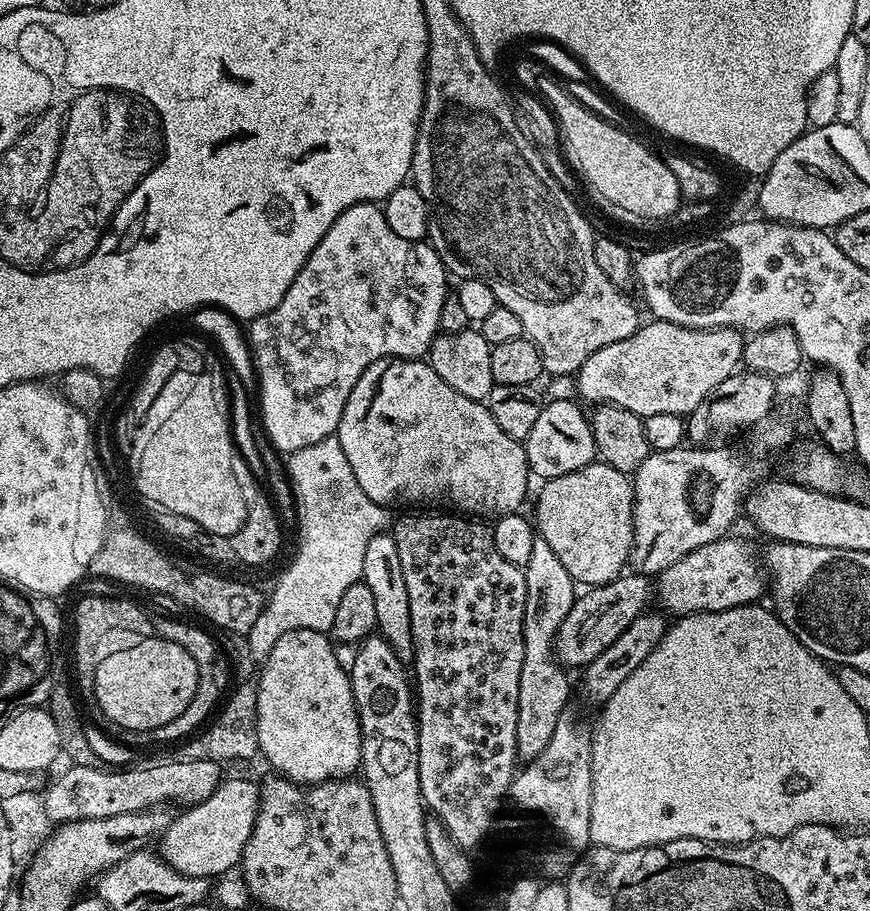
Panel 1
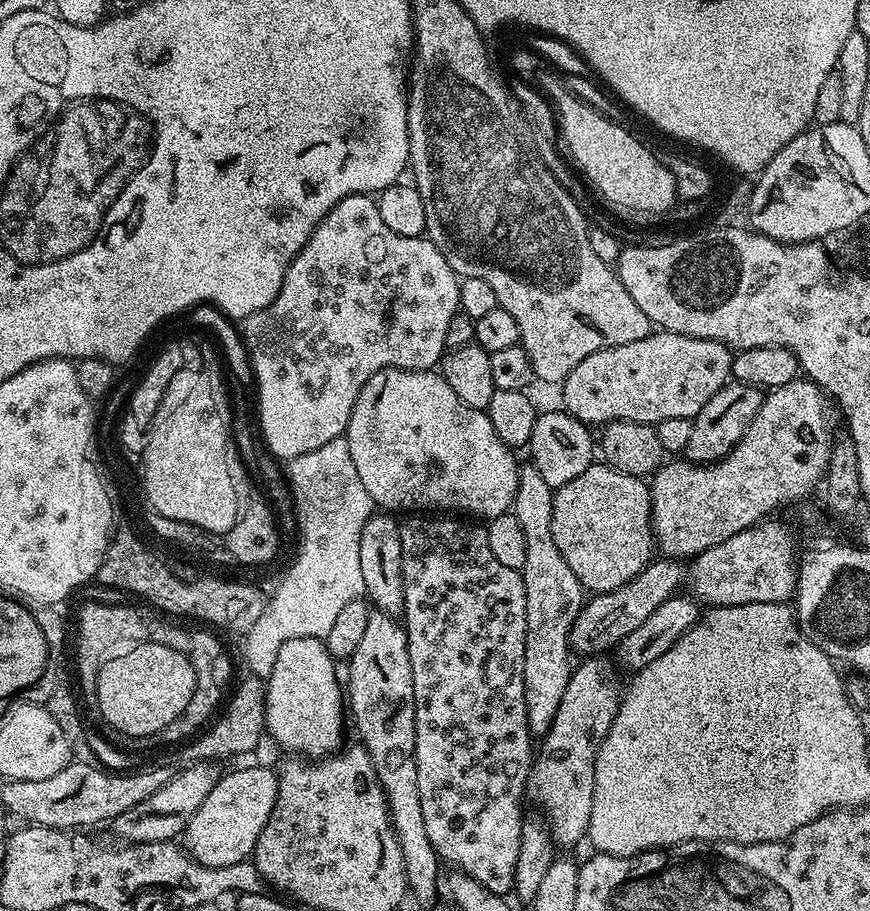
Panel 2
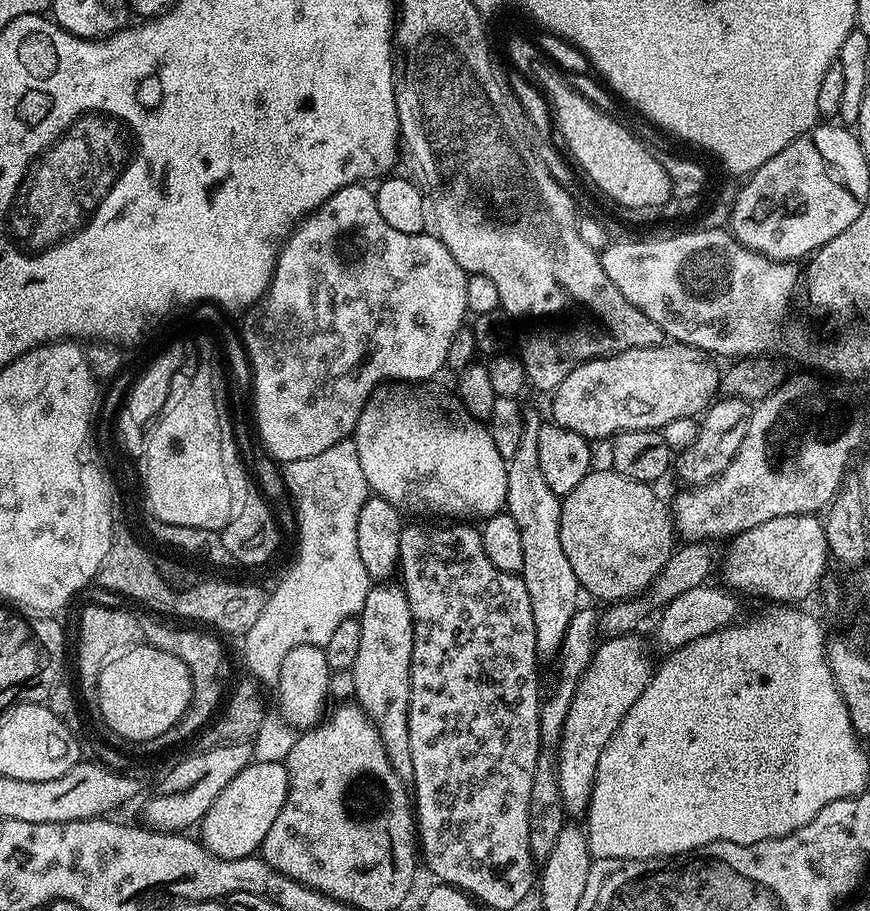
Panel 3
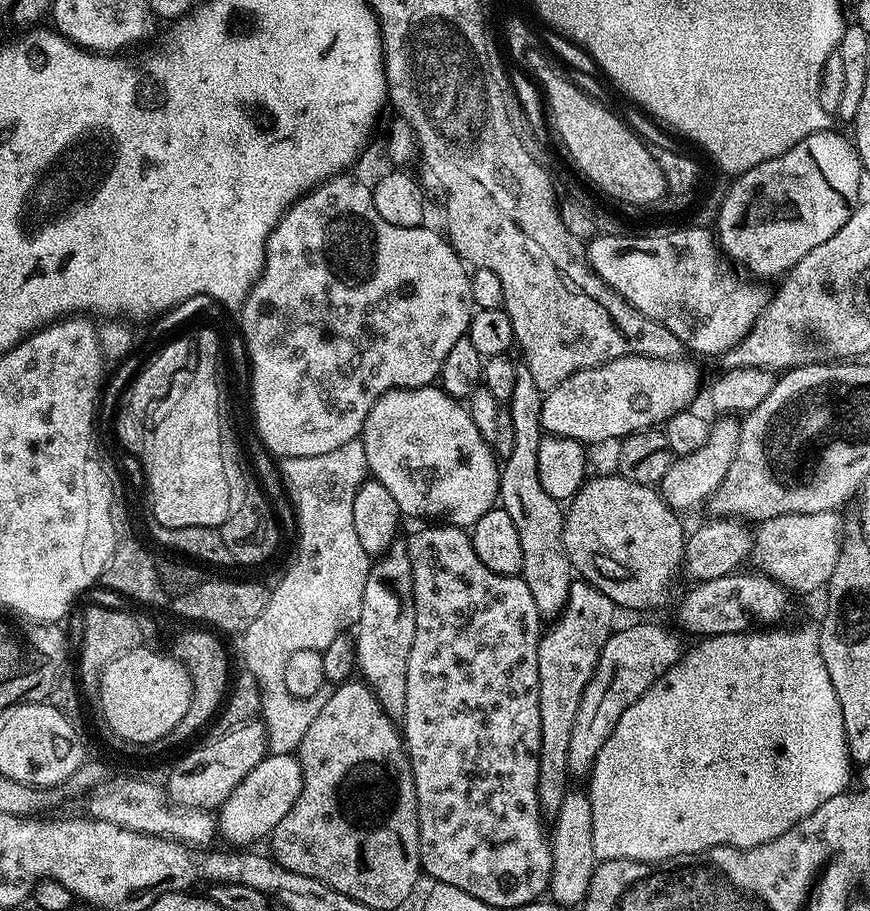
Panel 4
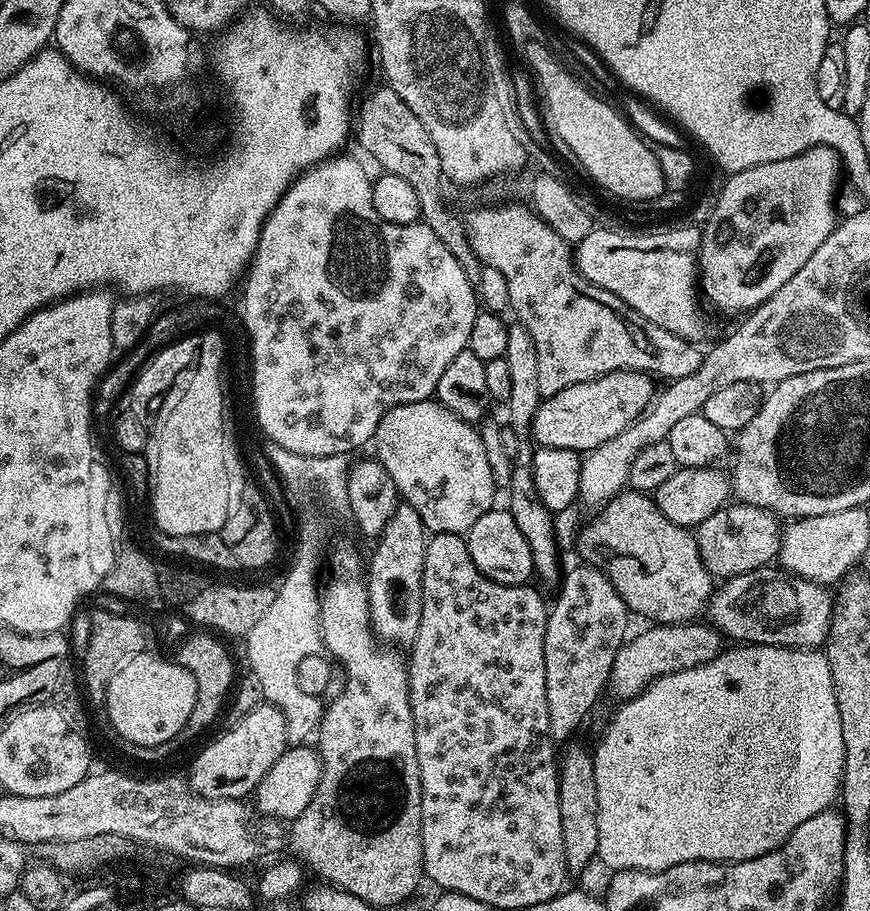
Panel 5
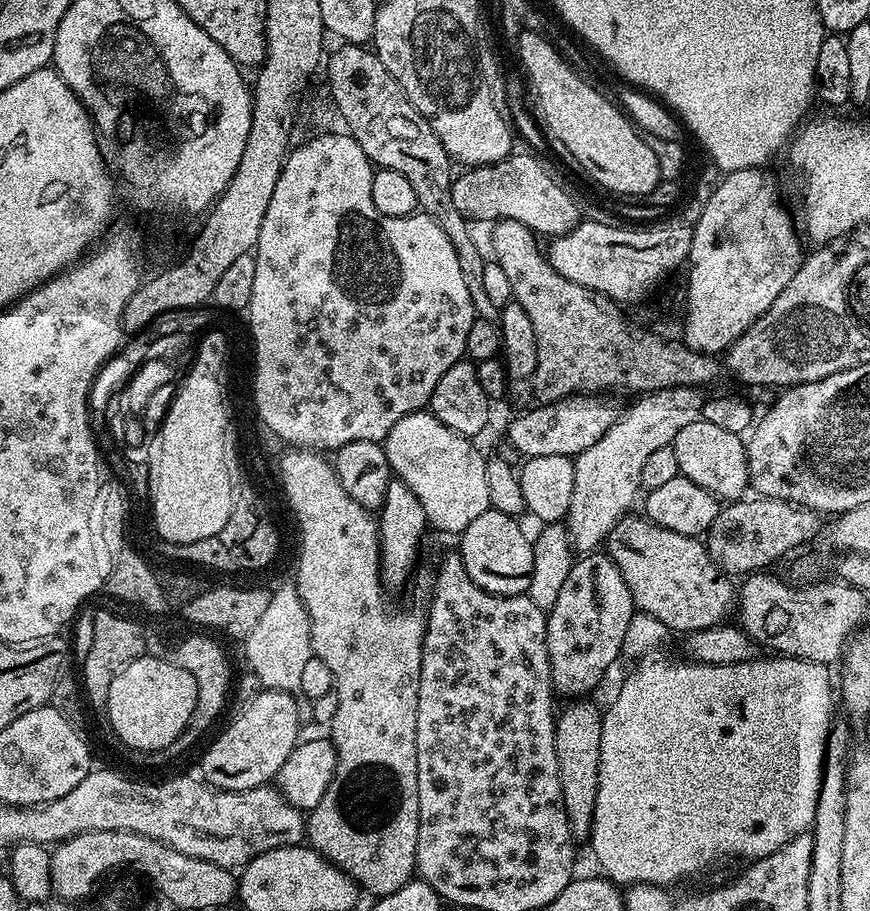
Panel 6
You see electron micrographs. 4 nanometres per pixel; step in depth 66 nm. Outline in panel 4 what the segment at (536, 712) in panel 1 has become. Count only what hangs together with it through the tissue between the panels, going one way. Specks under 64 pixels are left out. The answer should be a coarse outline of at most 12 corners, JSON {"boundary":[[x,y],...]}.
{"boundary":[[528,367],[506,401],[514,450],[498,504],[522,538],[541,617],[566,606],[566,512],[538,479],[544,393]]}

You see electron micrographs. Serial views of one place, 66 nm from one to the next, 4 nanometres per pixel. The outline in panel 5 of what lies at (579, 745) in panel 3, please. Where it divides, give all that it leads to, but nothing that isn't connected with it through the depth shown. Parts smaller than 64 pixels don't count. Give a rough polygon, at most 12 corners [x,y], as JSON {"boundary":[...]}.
{"boundary":[[707,622],[629,635],[608,679],[621,701],[720,655]]}

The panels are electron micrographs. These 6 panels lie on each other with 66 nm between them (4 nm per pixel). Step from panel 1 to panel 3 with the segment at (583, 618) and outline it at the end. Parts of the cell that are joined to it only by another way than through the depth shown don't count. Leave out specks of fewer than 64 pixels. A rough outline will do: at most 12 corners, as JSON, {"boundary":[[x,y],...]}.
{"boundary":[[684,542],[643,594],[609,603],[605,637],[629,635],[648,611],[694,590],[717,567],[708,542]]}

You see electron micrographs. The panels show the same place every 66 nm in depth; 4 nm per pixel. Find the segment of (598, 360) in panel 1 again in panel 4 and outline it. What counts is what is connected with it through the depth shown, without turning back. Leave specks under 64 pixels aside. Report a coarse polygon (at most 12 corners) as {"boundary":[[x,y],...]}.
{"boundary":[[623,356],[544,393],[549,436],[619,441],[683,412],[688,361]]}

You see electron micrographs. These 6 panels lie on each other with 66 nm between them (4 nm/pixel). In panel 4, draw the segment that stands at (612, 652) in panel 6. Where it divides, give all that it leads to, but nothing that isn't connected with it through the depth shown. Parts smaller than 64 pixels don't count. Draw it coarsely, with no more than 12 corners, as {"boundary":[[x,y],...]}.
{"boundary":[[573,579],[538,646],[538,802],[570,790],[570,737],[618,609]]}

